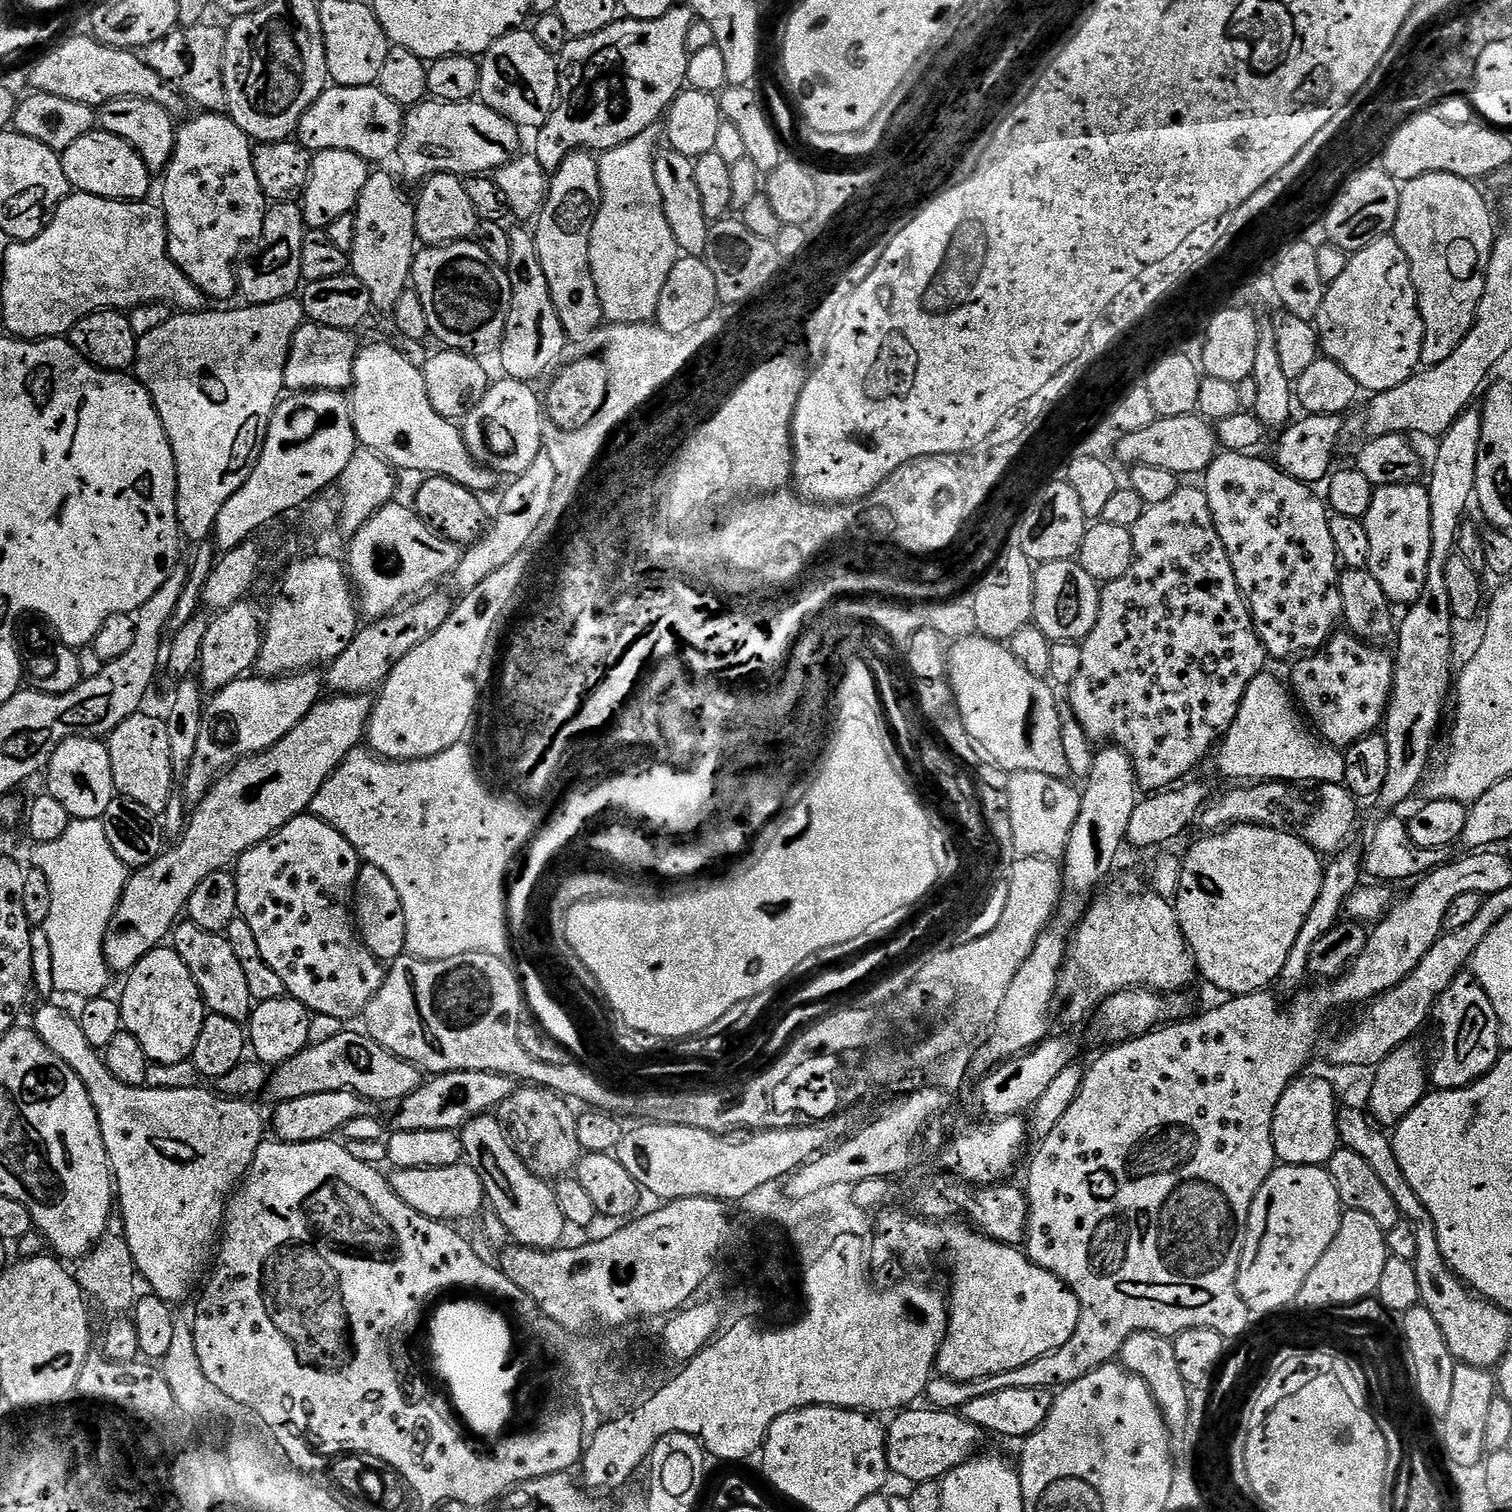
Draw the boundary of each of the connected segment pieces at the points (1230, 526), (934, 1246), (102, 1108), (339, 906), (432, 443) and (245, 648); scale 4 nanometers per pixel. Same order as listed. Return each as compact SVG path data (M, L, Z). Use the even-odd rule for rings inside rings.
M1221 451L1214 458L1214 462L1203 473L1202 487L1204 493L1208 496L1210 502L1210 514L1214 518L1214 526L1218 530L1218 534L1222 538L1222 542L1228 551L1230 562L1234 566L1234 574L1238 586L1244 592L1244 599L1248 601L1248 608L1252 611L1252 620L1256 624L1256 632L1260 635L1260 640L1264 643L1264 648L1268 651L1269 657L1275 660L1288 660L1303 657L1305 654L1319 652L1321 648L1327 645L1337 631L1336 623L1343 621L1344 606L1342 600L1342 590L1340 589L1340 575L1342 573L1342 561L1336 550L1334 542L1334 534L1332 533L1332 520L1330 519L1330 508L1323 499L1320 500L1315 496L1313 489L1296 480L1292 476L1288 476L1285 472L1276 467L1271 459L1263 460L1262 457L1256 456L1260 454L1249 454L1246 452L1229 452Z
M908 1210L907 1212L887 1212L885 1211L883 1213L885 1216L876 1224L876 1256L878 1259L892 1260L895 1256L901 1256L908 1264L916 1264L919 1260L924 1259L944 1260L946 1267L953 1268L956 1271L952 1276L952 1296L950 1292L950 1303L948 1305L948 1329L944 1335L940 1352L936 1356L935 1371L939 1375L948 1376L952 1380L981 1380L987 1376L997 1376L1003 1372L1018 1370L1022 1366L1026 1366L1043 1356L1051 1356L1059 1348L1066 1346L1066 1342L1070 1342L1070 1338L1078 1326L1078 1318L1080 1317L1080 1303L1078 1302L1078 1298L1072 1293L1071 1288L1064 1281L1056 1277L1053 1272L1046 1270L1042 1266L1033 1264L1031 1258L1028 1257L1027 1251L992 1240L968 1222L965 1222L966 1224L958 1224L960 1222L933 1222L929 1219L923 1219Z
M44 1004L37 1010L34 1031L36 1035L42 1038L42 1042L46 1042L46 1046L50 1046L50 1050L54 1050L54 1054L58 1054L58 1058L65 1060L76 1071L78 1078L86 1086L86 1090L92 1099L92 1104L96 1108L98 1122L102 1130L102 1138L108 1151L108 1162L112 1165L114 1188L118 1193L118 1212L124 1222L126 1238L130 1242L130 1250L134 1254L137 1273L142 1277L143 1283L145 1280L152 1287L149 1289L159 1296L160 1299L169 1302L183 1301L185 1299L183 1296L191 1290L192 1283L199 1278L200 1271L204 1268L204 1263L206 1263L205 1268L209 1263L210 1253L213 1251L214 1245L217 1243L218 1237L222 1232L224 1213L227 1209L228 1201L244 1177L248 1175L248 1168L254 1162L254 1154L258 1150L261 1140L265 1139L265 1117L264 1120L260 1117L259 1110L251 1104L253 1101L248 1098L229 1098L219 1095L212 1090L207 1092L204 1088L152 1088L153 1086L131 1088L125 1084L118 1083L104 1064L103 1055L97 1049L91 1048L86 1042L86 1036L82 1034L82 1026L79 1019L75 1015L67 1016L62 1009L55 1008L52 1004Z
M305 814L296 816L286 826L282 826L270 838L266 838L258 846L246 850L240 855L234 865L234 875L238 888L238 916L239 919L250 922L250 930L254 930L254 938L258 941L258 950L262 950L262 958L266 958L266 966L282 978L284 990L298 1002L305 1004L314 1014L338 1018L342 1022L348 1022L355 1018L363 1017L366 1006L378 994L378 990L384 981L385 965L377 960L371 950L360 939L359 931L354 927L354 912L350 907L350 894L355 893L356 879L362 867L362 857L350 846L350 842L334 826L330 826L325 820L317 816Z
M372 344L357 351L350 403L357 441L383 457L393 469L444 476L477 494L485 494L495 486L497 473L471 456L461 425L434 410L421 365L410 362L399 347Z
M247 599L240 600L223 612L215 613L208 621L198 665L198 679L205 693L218 692L230 682L249 675L257 667L260 647L264 641L262 612L248 603Z

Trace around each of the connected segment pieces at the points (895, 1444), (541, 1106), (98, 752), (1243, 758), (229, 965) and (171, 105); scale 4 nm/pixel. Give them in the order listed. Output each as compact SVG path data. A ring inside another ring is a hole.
M912 1406L891 1417L892 1425L886 1428L888 1437L888 1466L904 1480L912 1480L913 1485L925 1484L928 1480L939 1481L947 1472L953 1472L981 1451L982 1433L964 1415L956 1410L937 1410L931 1406Z
M520 1086L499 1106L498 1119L508 1133L508 1141L514 1146L518 1158L522 1158L526 1167L541 1180L555 1182L565 1174L575 1173L582 1157L578 1116L576 1112L572 1113L568 1104L571 1103L565 1097L548 1088Z
M75 736L56 745L52 749L52 759L48 761L47 776L47 795L62 802L73 820L101 819L106 814L106 806L110 806L110 802L118 795L108 745L100 738Z
M1261 672L1247 687L1239 712L1221 737L1212 762L1222 775L1240 782L1344 784L1345 753L1319 738L1297 708L1285 681L1283 684L1270 672Z
M184 922L175 929L174 940L175 936L176 953L182 958L182 962L186 962L190 974L194 974L194 982L200 987L205 1005L213 1013L232 1014L235 1013L235 1008L249 1007L250 997L246 986L246 974L242 974L242 965L234 955L234 950L230 950L227 935L207 932L202 930L202 926Z
M87 35L61 39L53 52L45 51L45 56L33 66L28 76L29 82L33 84L31 87L37 92L58 98L70 98L70 102L89 104L97 110L122 98L146 98L150 102L158 102L158 106L173 114L183 110L185 97L172 85L165 84L162 74L151 68L143 55L126 48L112 48L97 40L95 35Z

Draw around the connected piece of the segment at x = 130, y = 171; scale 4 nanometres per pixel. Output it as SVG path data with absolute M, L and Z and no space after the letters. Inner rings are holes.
M103 130L87 132L74 146L64 149L60 161L69 185L75 191L94 194L107 200L131 200L144 202L149 199L153 173L149 172L146 162L130 146L128 140L118 138Z

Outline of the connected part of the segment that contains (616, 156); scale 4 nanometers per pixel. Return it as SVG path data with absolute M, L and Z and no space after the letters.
M647 128L645 132L638 134L638 138L630 138L630 142L622 142L622 146L599 153L598 156L602 202L592 227L588 249L592 277L598 289L598 298L602 302L604 319L613 324L651 321L658 310L662 286L666 286L666 278L670 278L670 270L678 259L676 239L670 230L670 222L666 222L662 194L654 178L654 162L662 140L661 133L660 136L658 133L656 128Z

